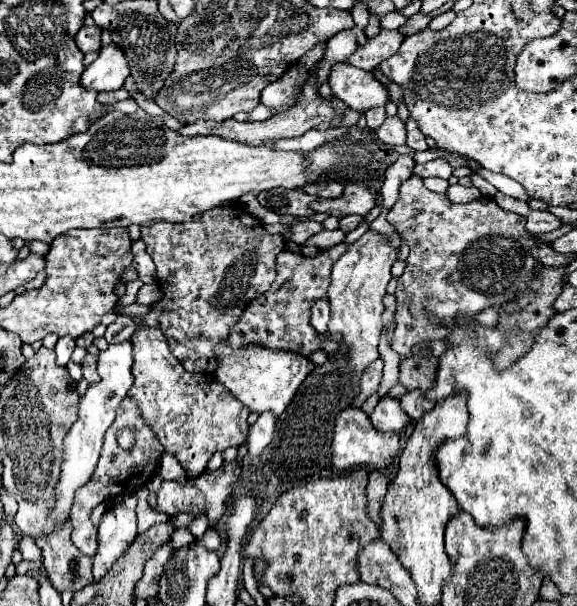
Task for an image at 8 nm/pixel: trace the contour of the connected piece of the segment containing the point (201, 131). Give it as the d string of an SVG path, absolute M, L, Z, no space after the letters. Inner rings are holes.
M315 81L307 83L305 85L305 91L303 91L303 101L297 105L297 107L291 107L289 111L277 115L277 117L271 117L267 121L257 121L257 123L239 123L235 119L225 119L225 121L209 121L209 119L201 119L201 121L195 121L191 125L185 125L183 129L179 129L183 135L187 137L193 137L193 135L219 135L219 137L225 137L225 139L231 139L231 141L243 141L243 143L251 143L251 145L259 145L261 141L267 141L267 139L283 139L283 137L301 137L305 131L317 127L319 123L323 121L331 121L333 119L333 109L329 107L327 99L323 99L317 91L315 91Z

